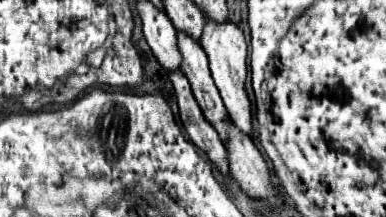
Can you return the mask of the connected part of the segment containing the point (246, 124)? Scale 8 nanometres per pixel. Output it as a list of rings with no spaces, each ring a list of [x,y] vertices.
[[[205,19],[205,29],[203,29],[203,37],[201,37],[201,47],[205,49],[207,57],[209,57],[209,67],[211,67],[211,75],[213,81],[225,101],[225,107],[231,115],[231,121],[235,121],[235,125],[241,129],[241,133],[245,135],[253,135],[253,123],[251,123],[251,101],[247,97],[245,91],[245,79],[247,79],[247,43],[245,43],[245,35],[243,31],[233,25],[233,23],[223,23],[217,25],[209,19]]]

